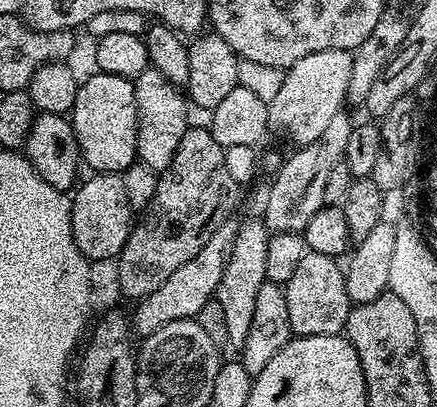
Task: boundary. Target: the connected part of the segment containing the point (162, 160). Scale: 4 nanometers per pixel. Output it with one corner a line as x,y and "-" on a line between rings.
152,68
140,72
140,76
133,79
133,84
136,96
136,116
138,117
137,161
143,162
150,170
161,172
168,168
168,164
172,164
172,156
176,156
176,148
180,146
180,136
184,136
184,132
188,129
188,121
186,122
188,102
179,87
173,86
167,78
160,76
160,72

